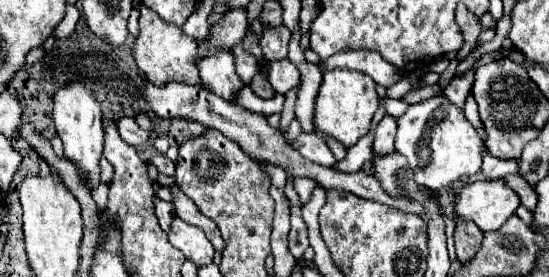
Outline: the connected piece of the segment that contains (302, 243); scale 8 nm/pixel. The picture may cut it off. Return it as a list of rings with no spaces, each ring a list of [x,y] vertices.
[[[293,177],[287,179],[287,187],[285,187],[285,195],[291,203],[291,233],[289,233],[289,249],[295,255],[295,259],[299,259],[305,249],[309,247],[309,239],[307,239],[307,225],[301,219],[301,201],[299,195],[293,189]]]

